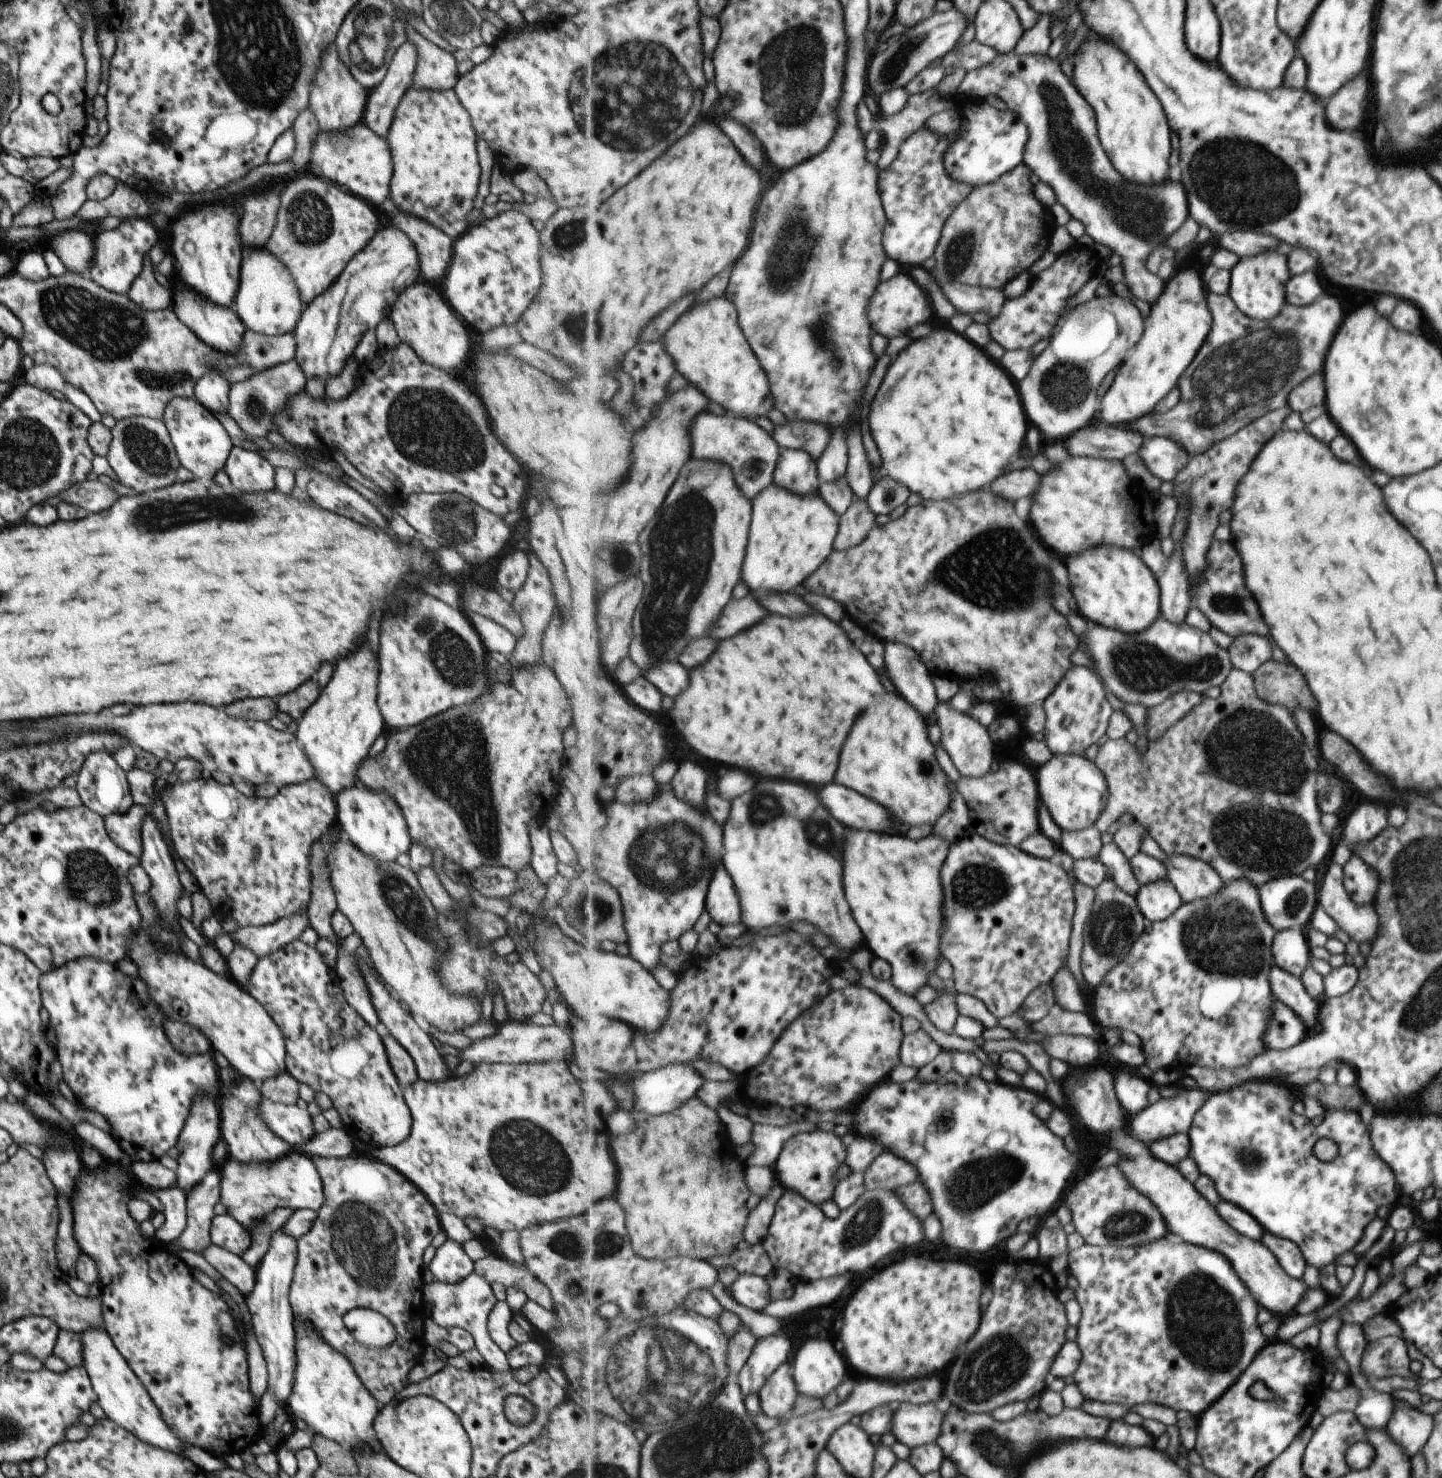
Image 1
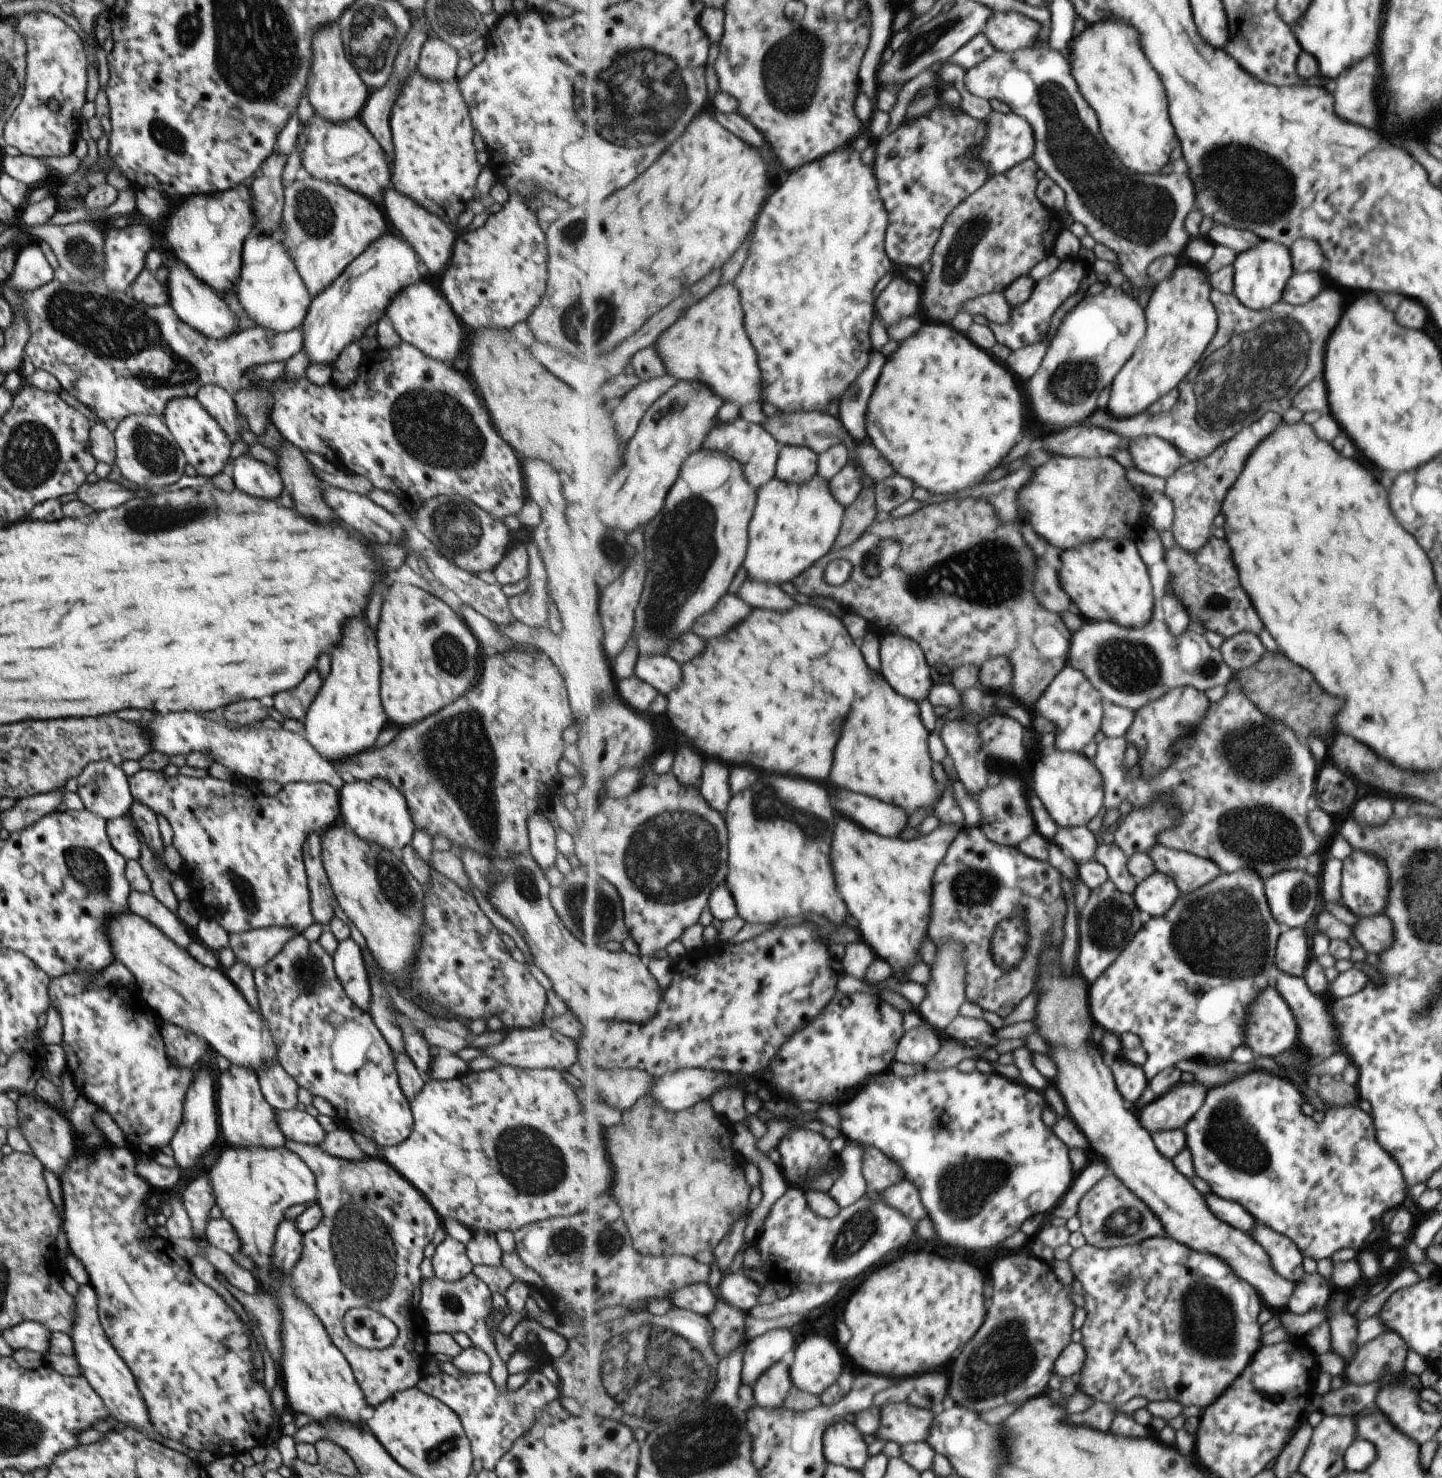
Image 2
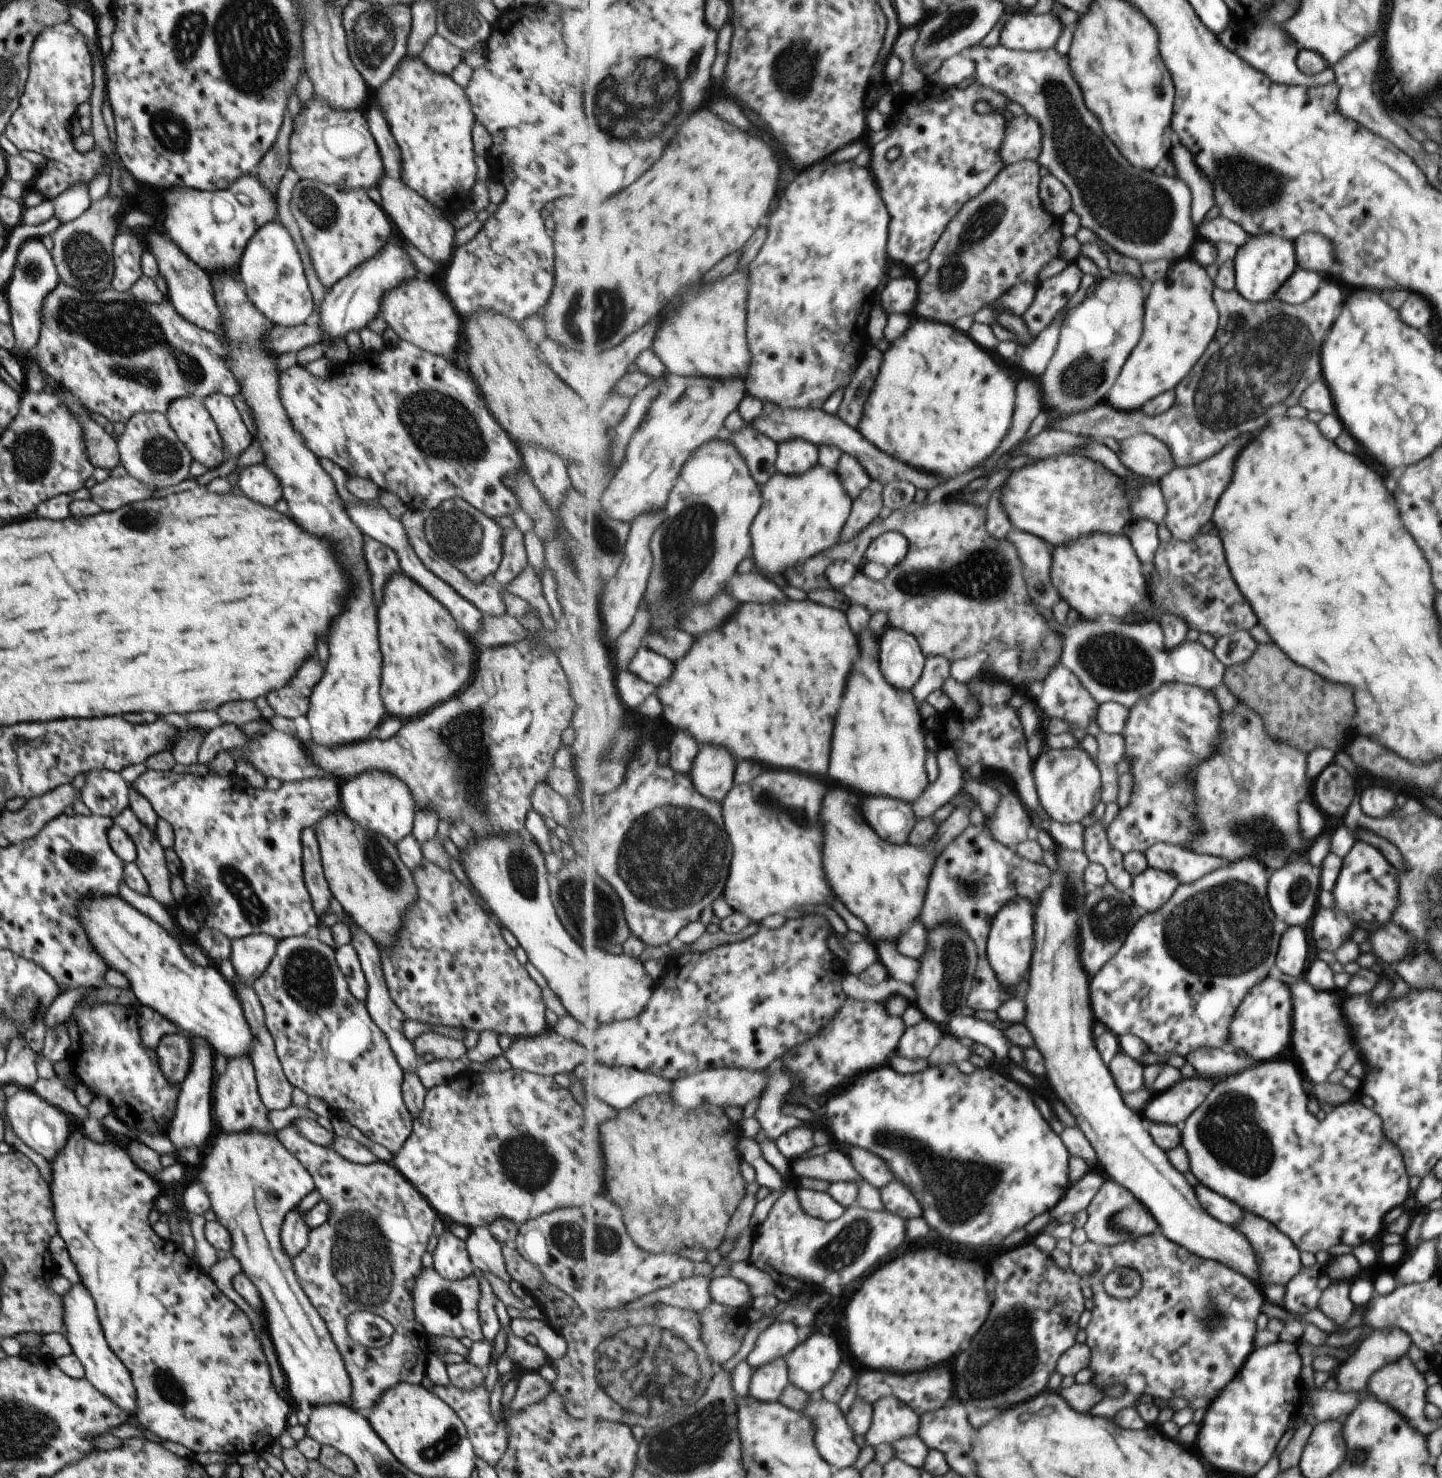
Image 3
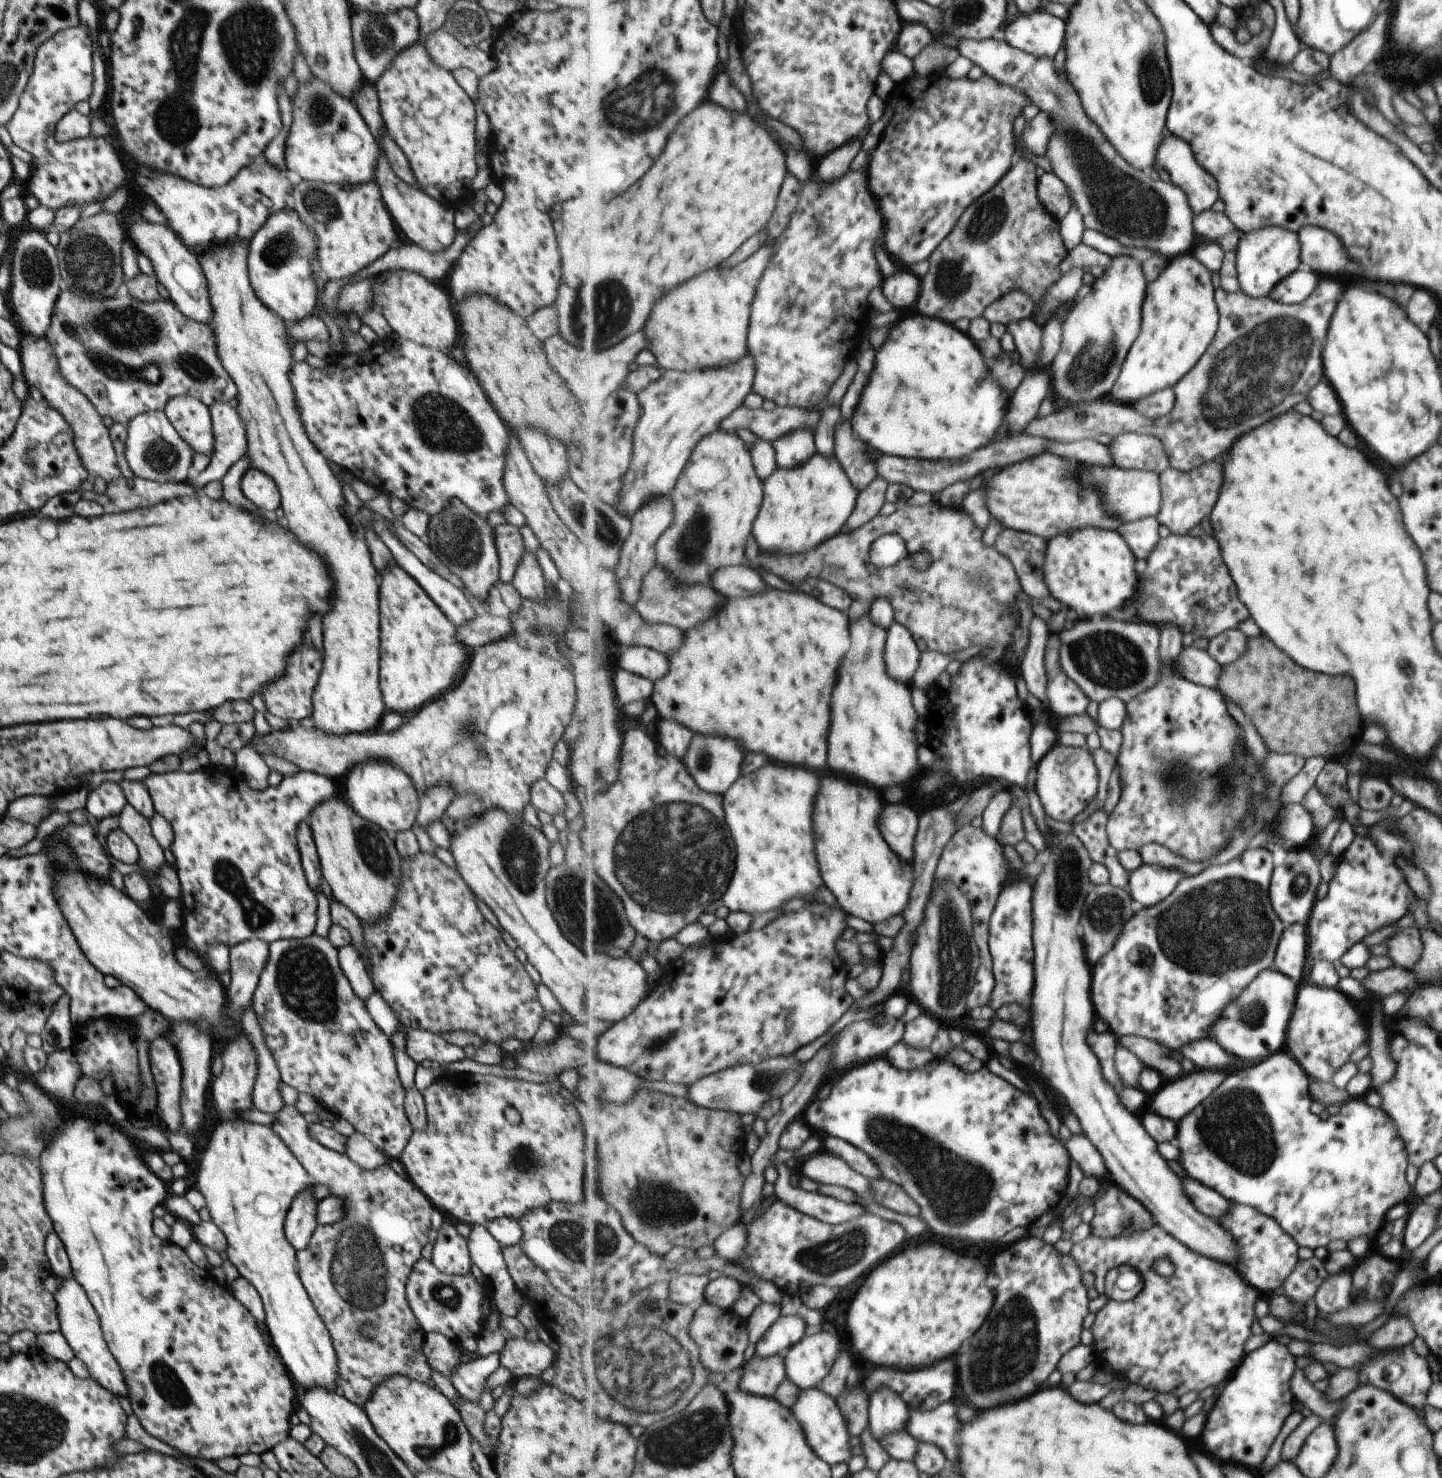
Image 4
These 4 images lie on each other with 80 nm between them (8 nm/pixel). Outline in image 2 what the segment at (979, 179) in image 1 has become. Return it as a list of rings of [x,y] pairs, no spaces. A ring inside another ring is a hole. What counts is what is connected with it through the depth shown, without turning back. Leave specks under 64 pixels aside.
[[[992,111],[983,120],[988,124],[988,136],[980,145],[976,157],[981,159],[990,168],[991,176],[1005,174],[1015,166],[1021,165],[1033,157],[1036,142],[1035,132],[1033,132],[1033,127],[1025,118],[1013,111],[1007,114]]]

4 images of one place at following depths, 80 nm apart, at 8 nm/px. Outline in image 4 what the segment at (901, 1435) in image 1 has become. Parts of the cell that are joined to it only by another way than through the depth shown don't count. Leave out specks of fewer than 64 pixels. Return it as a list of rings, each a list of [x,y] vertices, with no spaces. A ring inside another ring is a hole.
[[[887,1387],[877,1389],[870,1396],[870,1429],[880,1440],[892,1432],[906,1430],[910,1408],[900,1394]]]

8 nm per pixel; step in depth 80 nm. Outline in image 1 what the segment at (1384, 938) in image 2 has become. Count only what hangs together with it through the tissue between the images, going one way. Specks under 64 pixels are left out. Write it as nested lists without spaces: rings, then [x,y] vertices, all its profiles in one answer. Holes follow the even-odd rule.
[[[1329,862],[1325,870],[1317,872],[1320,885],[1320,908],[1335,920],[1338,930],[1345,932],[1357,945],[1371,941],[1377,935],[1380,919],[1371,905],[1357,906],[1341,886],[1341,868]]]

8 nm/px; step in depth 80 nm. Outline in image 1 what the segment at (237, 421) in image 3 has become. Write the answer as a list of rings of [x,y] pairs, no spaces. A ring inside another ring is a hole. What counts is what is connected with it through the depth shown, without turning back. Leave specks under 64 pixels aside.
[[[217,372],[203,374],[194,387],[194,397],[207,411],[225,412],[229,384]]]

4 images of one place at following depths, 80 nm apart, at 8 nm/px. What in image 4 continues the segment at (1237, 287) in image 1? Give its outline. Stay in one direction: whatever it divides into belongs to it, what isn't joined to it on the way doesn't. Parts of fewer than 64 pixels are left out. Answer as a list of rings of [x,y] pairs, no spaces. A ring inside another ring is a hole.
[[[1269,224],[1252,233],[1244,233],[1236,250],[1242,291],[1251,298],[1267,297],[1271,289],[1299,267],[1299,249],[1297,234],[1285,227]]]

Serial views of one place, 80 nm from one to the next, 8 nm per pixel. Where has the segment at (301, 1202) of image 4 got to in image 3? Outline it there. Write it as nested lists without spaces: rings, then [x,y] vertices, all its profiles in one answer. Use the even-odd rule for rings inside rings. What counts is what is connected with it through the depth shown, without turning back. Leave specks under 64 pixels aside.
[[[295,1207],[289,1210],[283,1223],[280,1224],[279,1242],[291,1260],[307,1245],[307,1236],[310,1230],[303,1222],[303,1214]]]

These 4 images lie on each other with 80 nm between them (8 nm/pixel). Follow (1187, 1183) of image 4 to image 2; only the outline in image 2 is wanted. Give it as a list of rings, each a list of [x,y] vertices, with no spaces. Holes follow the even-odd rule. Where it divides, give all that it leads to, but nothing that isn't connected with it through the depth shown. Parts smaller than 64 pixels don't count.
[[[1212,1192],[1209,1193],[1206,1198],[1209,1208],[1213,1210],[1216,1218],[1223,1220],[1223,1222],[1228,1223],[1247,1234],[1251,1232],[1254,1219],[1239,1202],[1223,1199]]]

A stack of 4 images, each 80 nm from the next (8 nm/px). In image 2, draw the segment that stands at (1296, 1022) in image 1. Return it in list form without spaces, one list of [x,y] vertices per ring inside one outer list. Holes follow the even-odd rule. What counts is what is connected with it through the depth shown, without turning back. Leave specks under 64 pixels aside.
[[[1269,986],[1263,993],[1259,994],[1253,1004],[1249,1006],[1249,1014],[1245,1016],[1245,1036],[1247,1036],[1247,1047],[1251,1049],[1256,1057],[1265,1057],[1271,1062],[1273,1056],[1285,1050],[1293,1049],[1297,1045],[1296,1018],[1292,1015],[1291,1008],[1281,998],[1273,986]]]

